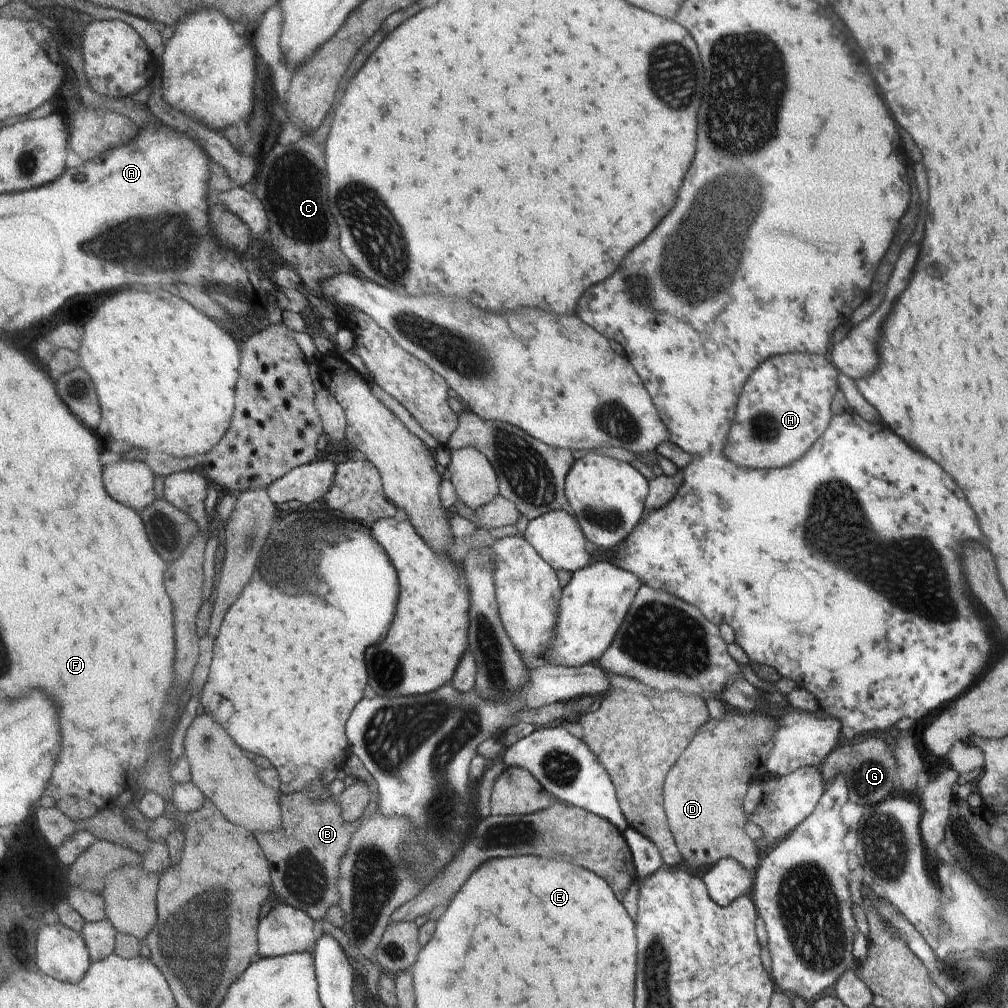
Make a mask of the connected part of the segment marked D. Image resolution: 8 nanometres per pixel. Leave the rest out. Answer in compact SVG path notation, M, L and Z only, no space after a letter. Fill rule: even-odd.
M726 708L721 721L709 718L694 734L695 740L691 740L691 748L687 748L683 760L679 760L679 764L675 764L675 768L671 770L671 776L667 776L667 792L664 798L666 813L684 860L691 868L711 866L725 857L735 859L748 869L755 869L758 865L756 847L741 828L746 817L745 812L741 812L741 798L745 798L751 780L760 780L767 775L765 760L777 718L763 717L761 714L763 712L758 710L753 713L739 713Z

